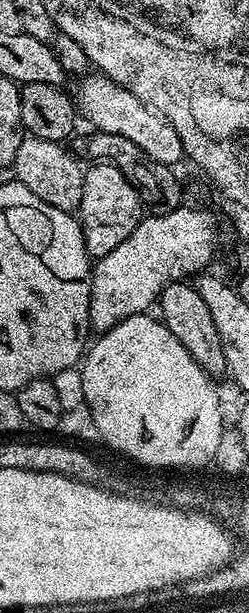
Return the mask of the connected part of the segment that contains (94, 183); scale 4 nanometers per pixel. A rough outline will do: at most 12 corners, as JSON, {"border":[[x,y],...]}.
{"border":[[114,163],[83,173],[77,218],[88,255],[113,253],[145,204]]}

